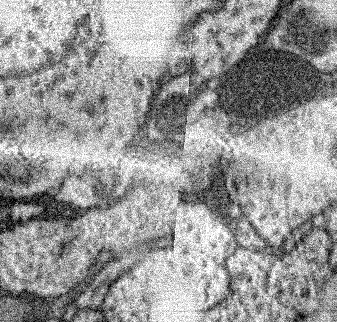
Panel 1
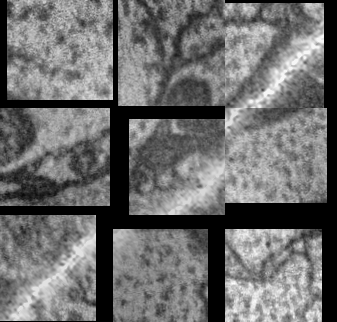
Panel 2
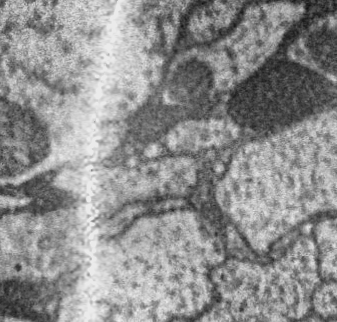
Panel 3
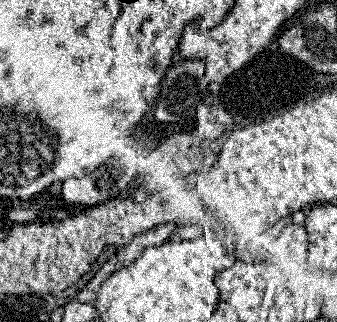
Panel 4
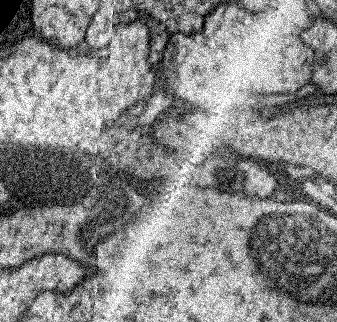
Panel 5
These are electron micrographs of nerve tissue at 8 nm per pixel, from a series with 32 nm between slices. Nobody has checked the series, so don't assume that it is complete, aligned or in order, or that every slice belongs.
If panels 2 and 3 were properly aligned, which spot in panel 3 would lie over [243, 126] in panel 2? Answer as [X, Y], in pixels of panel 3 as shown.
[249, 138]

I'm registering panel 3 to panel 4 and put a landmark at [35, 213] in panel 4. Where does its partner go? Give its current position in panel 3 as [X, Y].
[26, 202]

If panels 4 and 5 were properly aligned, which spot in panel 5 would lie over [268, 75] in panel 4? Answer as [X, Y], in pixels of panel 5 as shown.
[35, 184]

